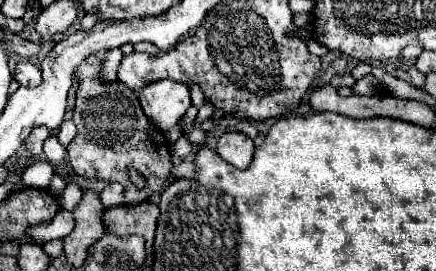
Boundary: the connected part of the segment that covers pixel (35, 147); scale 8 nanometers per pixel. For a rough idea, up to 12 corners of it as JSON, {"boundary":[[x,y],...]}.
{"boundary":[[36,127],[24,139],[32,155],[42,153],[42,143],[50,135],[48,127]]}

